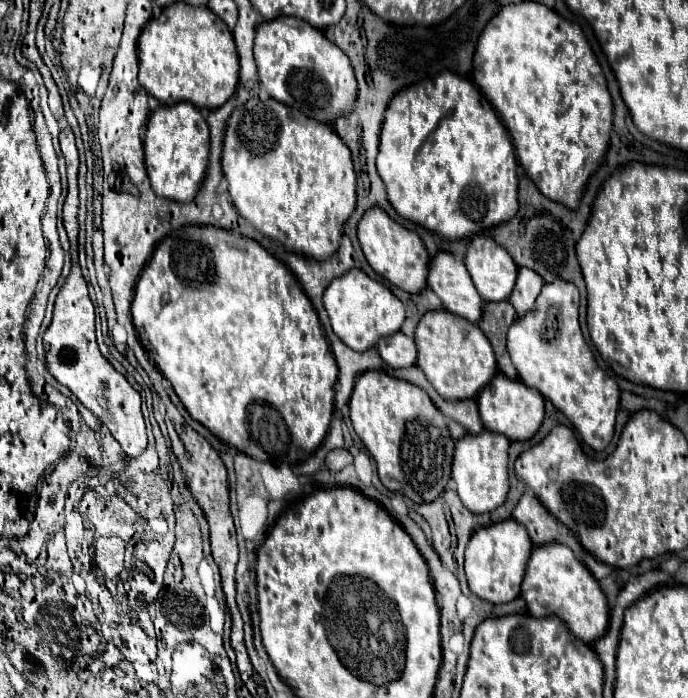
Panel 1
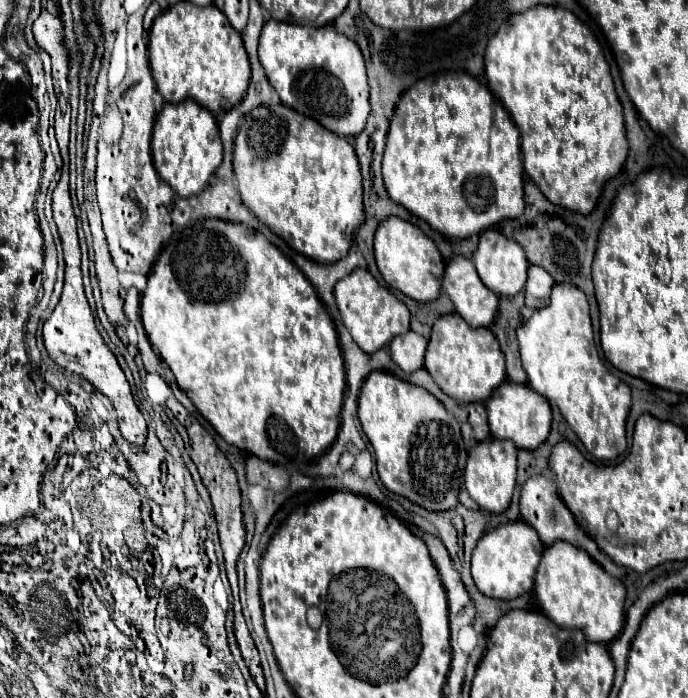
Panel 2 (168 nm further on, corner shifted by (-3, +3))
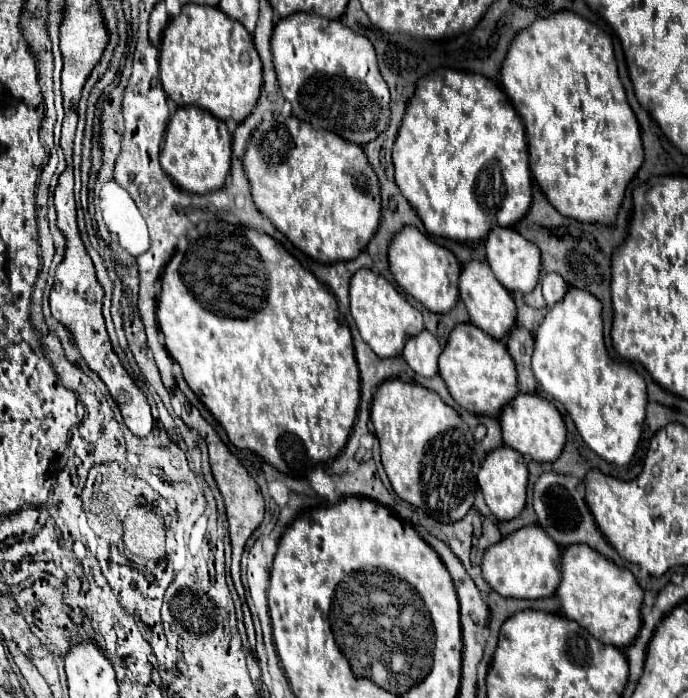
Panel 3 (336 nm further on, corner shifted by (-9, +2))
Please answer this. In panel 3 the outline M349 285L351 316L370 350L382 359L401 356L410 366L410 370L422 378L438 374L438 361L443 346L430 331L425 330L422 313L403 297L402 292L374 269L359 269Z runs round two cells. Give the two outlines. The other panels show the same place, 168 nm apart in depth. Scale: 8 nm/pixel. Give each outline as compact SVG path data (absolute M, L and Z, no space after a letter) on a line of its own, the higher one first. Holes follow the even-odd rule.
M359 269L354 273L349 285L348 302L351 316L362 340L369 345L375 355L379 355L379 358L401 356L408 339L425 330L422 313L374 269Z
M423 330L416 337L408 339L401 357L408 363L410 370L422 378L438 374L438 361L443 346L428 330Z

